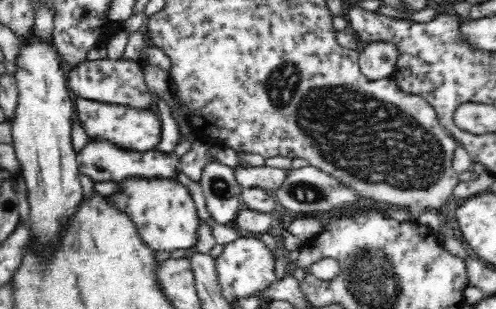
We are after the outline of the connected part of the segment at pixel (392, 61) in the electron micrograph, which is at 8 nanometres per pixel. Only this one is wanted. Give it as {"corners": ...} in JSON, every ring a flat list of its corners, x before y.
{"corners":[[374,42,359,51,360,71,368,81,391,77,398,62,398,51,392,43]]}

